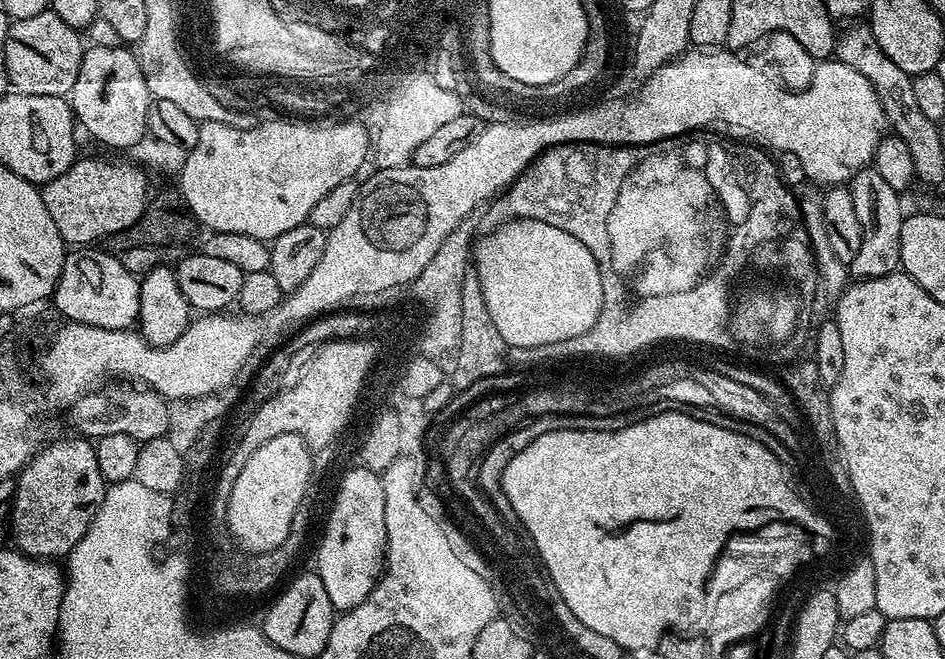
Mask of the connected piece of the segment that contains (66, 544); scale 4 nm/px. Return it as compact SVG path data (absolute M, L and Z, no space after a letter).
M88 438L75 439L56 440L48 445L45 443L15 477L16 494L12 497L10 540L16 543L13 544L15 551L31 556L33 560L52 562L57 559L55 556L67 557L72 548L78 546L82 534L86 534L104 497L106 482L98 470L93 441Z

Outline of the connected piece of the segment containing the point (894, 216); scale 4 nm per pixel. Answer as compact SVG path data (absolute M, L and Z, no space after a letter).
M874 166L863 168L847 185L850 198L854 198L854 210L858 213L858 222L862 222L862 247L858 254L847 264L847 270L856 280L869 280L870 278L882 278L886 274L897 271L900 268L900 251L902 250L902 222L906 215L906 209L900 205L901 193L896 192L882 179L882 174Z

